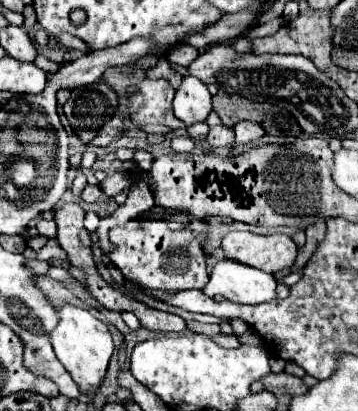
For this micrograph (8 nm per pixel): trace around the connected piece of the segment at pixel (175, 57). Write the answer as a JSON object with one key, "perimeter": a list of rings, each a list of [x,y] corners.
{"perimeter":[[[180,45],[168,53],[168,61],[172,65],[182,65],[182,67],[188,67],[196,57],[198,57],[198,51],[192,45]]]}

